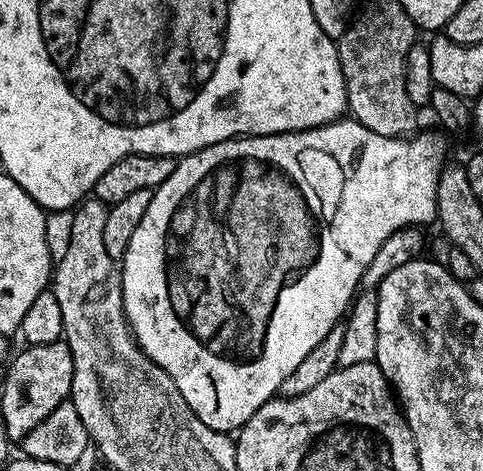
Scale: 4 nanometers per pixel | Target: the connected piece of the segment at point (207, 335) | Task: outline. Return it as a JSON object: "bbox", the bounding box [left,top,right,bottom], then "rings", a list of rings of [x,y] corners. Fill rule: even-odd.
{"bbox":[120,119,448,434],"rings":[[[341,119],[332,121],[329,125],[320,125],[317,129],[301,129],[299,133],[272,133],[268,137],[231,137],[229,141],[214,143],[210,147],[199,149],[188,154],[187,157],[177,160],[170,179],[166,179],[166,183],[162,183],[153,192],[150,207],[146,207],[146,215],[142,215],[142,223],[138,223],[137,229],[134,230],[134,236],[130,238],[130,247],[126,247],[126,255],[120,271],[122,299],[124,300],[124,314],[129,327],[132,328],[132,336],[140,344],[140,350],[151,361],[158,363],[158,367],[162,367],[162,371],[166,371],[166,375],[170,375],[170,379],[174,379],[174,387],[178,387],[178,391],[182,391],[182,399],[186,399],[186,403],[192,408],[194,415],[198,415],[198,419],[202,419],[202,423],[206,423],[206,427],[210,427],[219,433],[231,434],[233,431],[239,430],[241,425],[245,425],[254,415],[254,411],[258,411],[258,407],[262,407],[266,402],[273,400],[280,392],[282,379],[286,379],[286,375],[290,375],[290,371],[294,371],[294,367],[298,367],[298,363],[302,363],[302,359],[306,359],[306,355],[310,355],[310,351],[314,351],[314,347],[318,347],[318,343],[322,343],[322,339],[326,339],[326,335],[335,325],[341,324],[342,318],[347,314],[358,292],[358,279],[366,271],[366,267],[370,267],[370,259],[374,259],[374,255],[378,255],[378,247],[382,247],[382,243],[386,243],[386,239],[390,239],[390,235],[394,231],[404,228],[406,223],[424,223],[420,221],[430,221],[432,223],[436,221],[438,179],[440,178],[440,170],[446,164],[444,152],[448,149],[447,143],[444,142],[445,134],[440,133],[423,133],[423,131],[420,131],[407,139],[383,137],[366,127],[362,127],[362,123],[351,119]]]}

